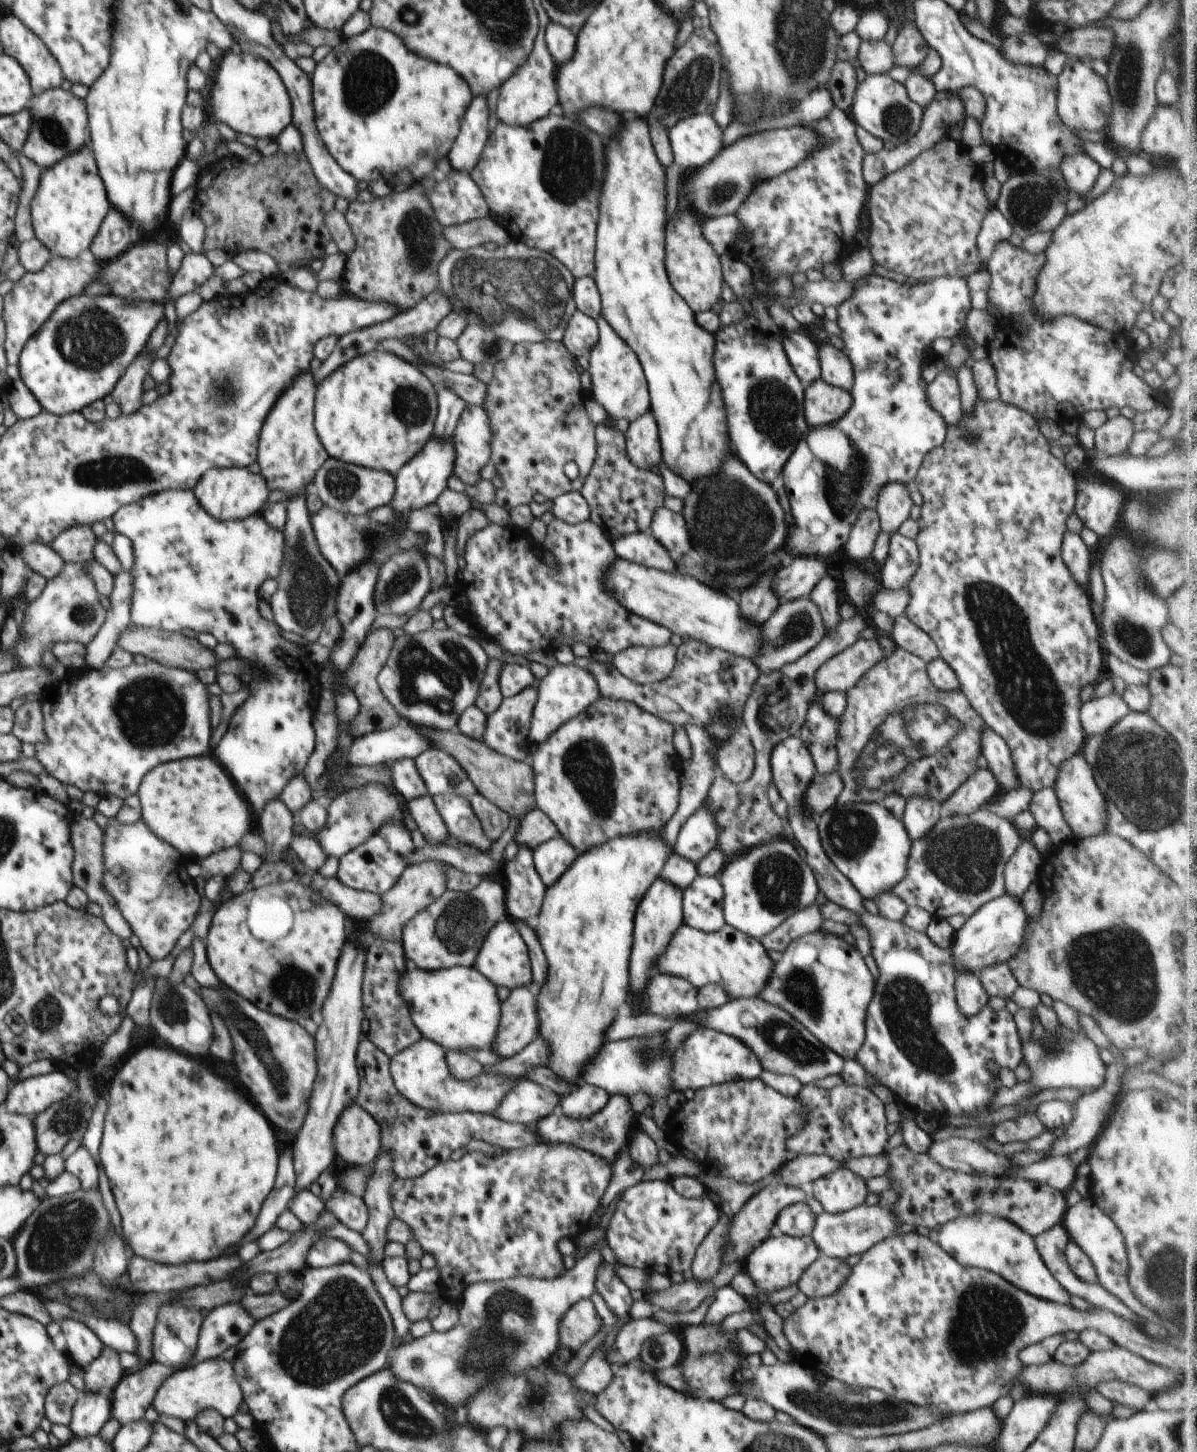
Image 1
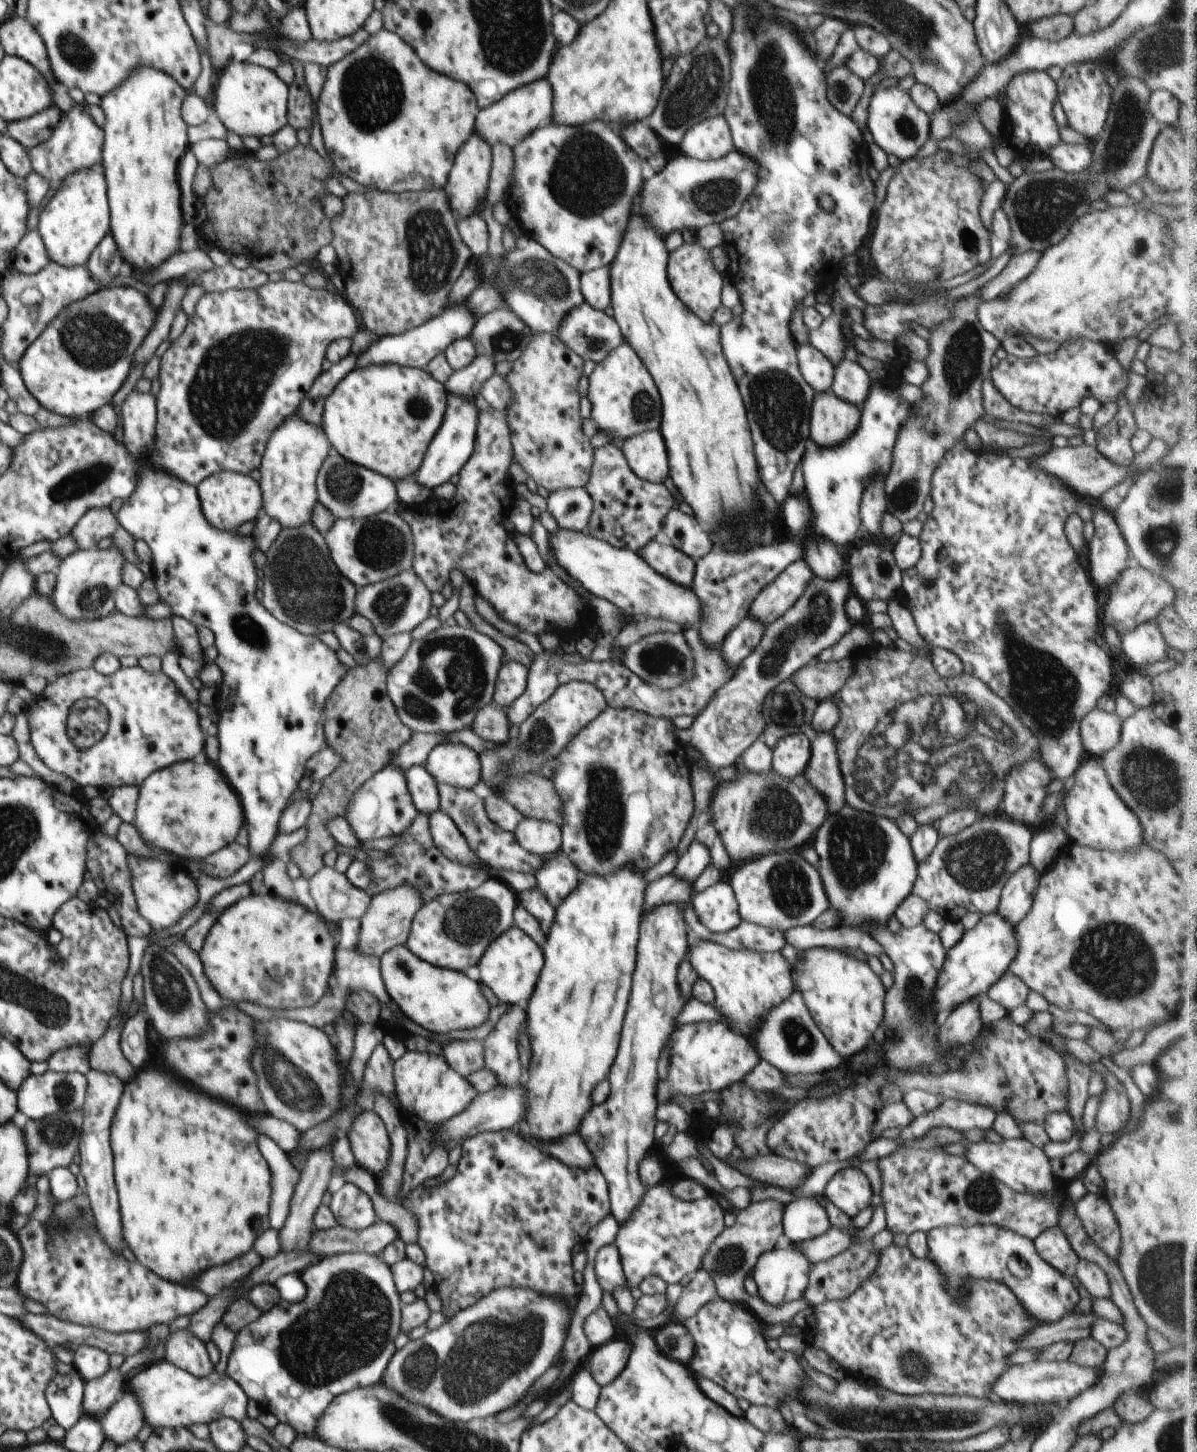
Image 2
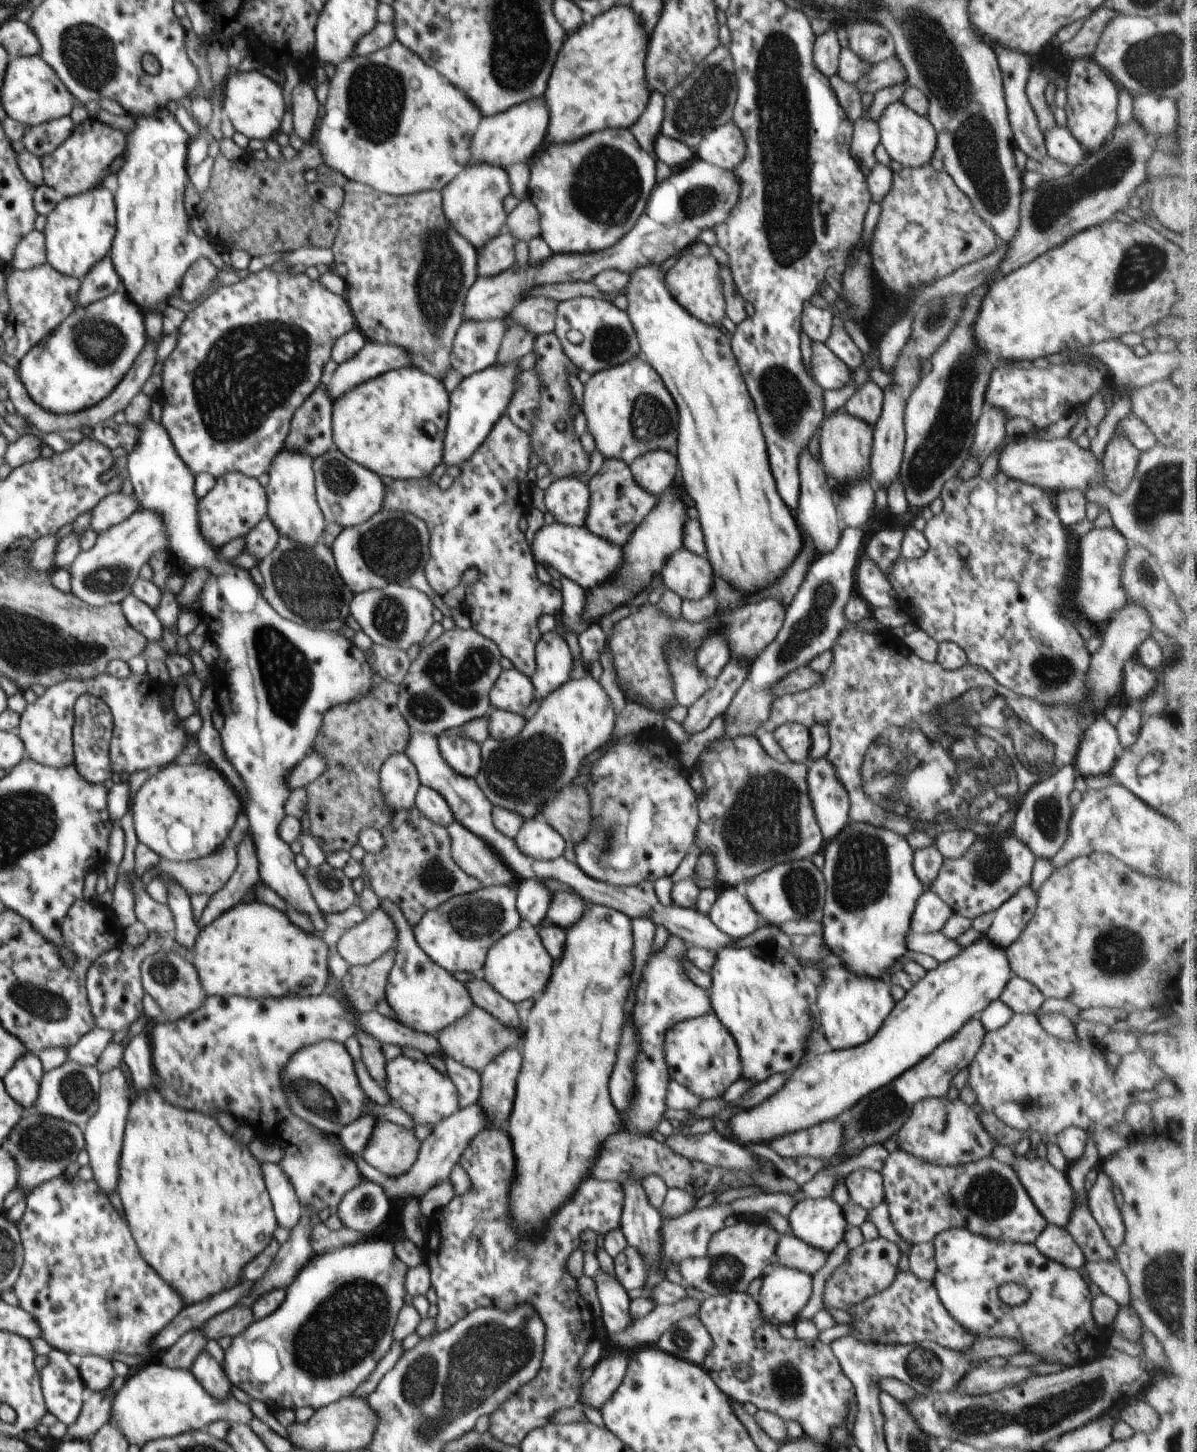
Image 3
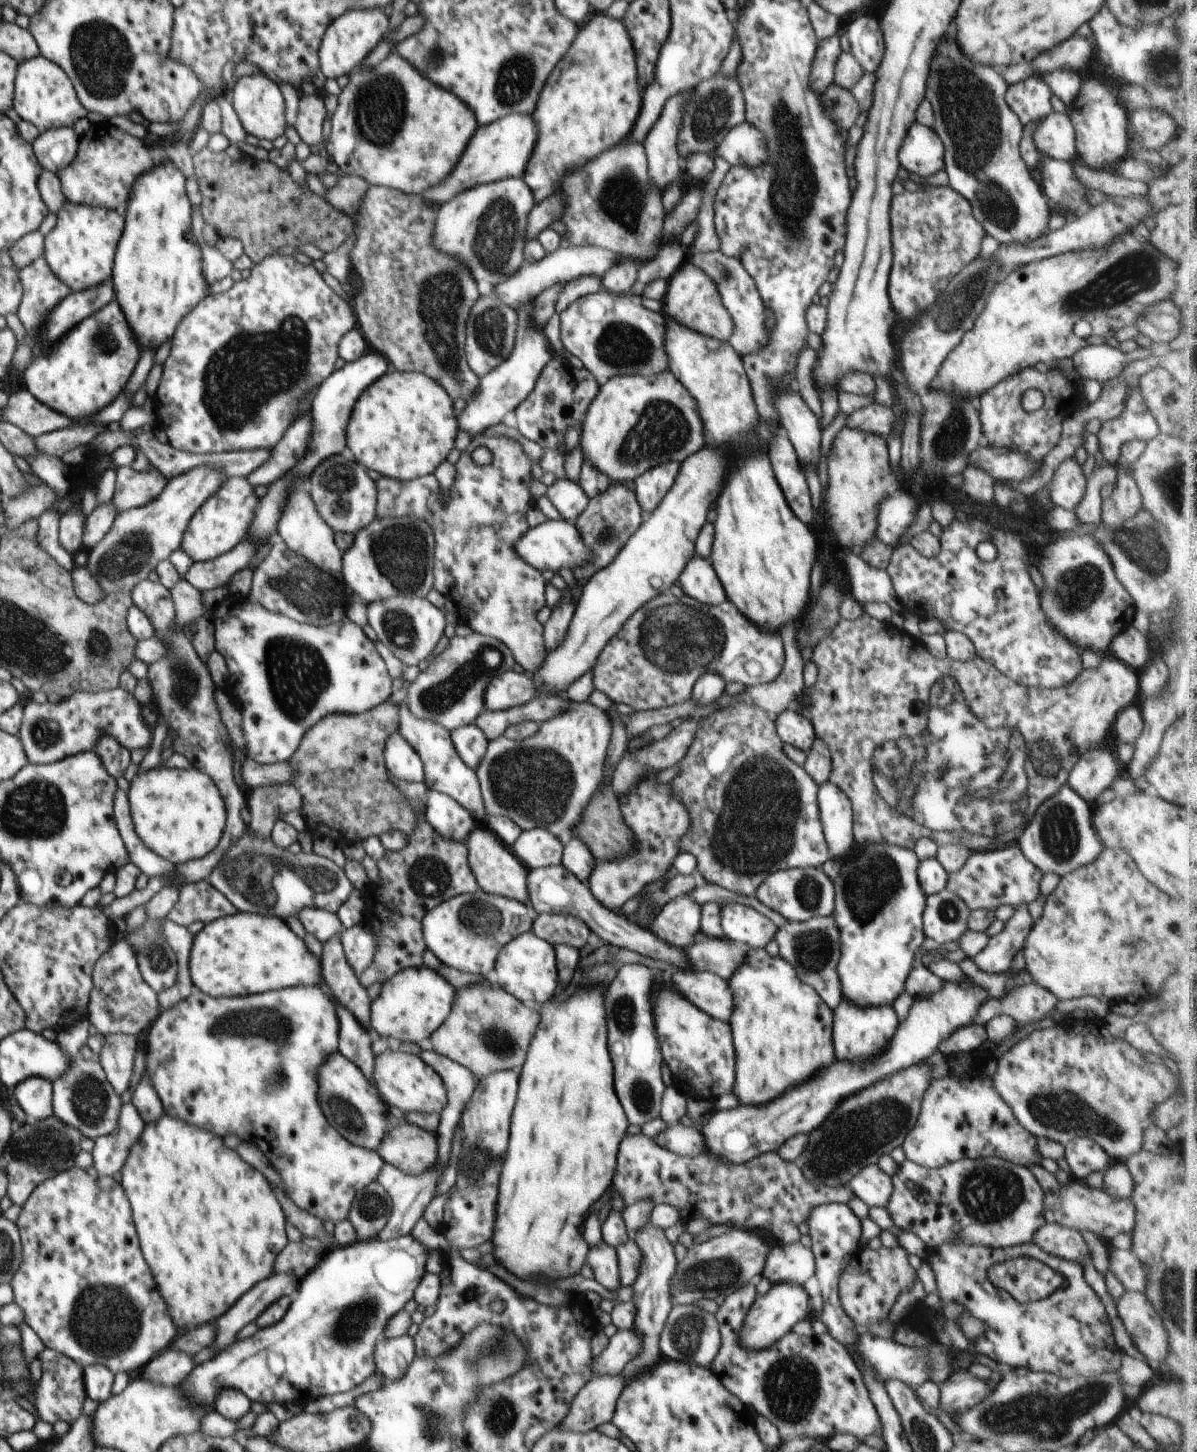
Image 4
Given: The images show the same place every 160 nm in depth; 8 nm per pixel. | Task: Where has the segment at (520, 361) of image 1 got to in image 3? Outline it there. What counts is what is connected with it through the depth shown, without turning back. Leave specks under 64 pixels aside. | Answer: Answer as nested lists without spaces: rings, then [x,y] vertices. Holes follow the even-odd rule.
[[[554,333],[536,336],[532,352],[536,355],[536,363],[532,370],[538,372],[542,382],[540,386],[540,408],[536,412],[536,420],[532,430],[528,432],[532,453],[539,457],[540,464],[547,464],[552,480],[564,478],[576,479],[590,467],[590,456],[585,452],[578,435],[574,431],[574,417],[569,413],[574,403],[572,390],[568,381],[570,373],[577,374],[576,364],[564,353],[560,340]],[[564,421],[565,429],[556,428],[556,422]]]

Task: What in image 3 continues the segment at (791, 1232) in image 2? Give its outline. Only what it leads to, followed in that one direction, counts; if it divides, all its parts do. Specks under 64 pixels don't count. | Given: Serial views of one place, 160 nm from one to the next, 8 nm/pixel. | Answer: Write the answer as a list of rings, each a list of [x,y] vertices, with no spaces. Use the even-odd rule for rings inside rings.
[[[831,1197],[799,1201],[787,1220],[797,1238],[828,1255],[842,1242],[846,1232],[842,1208]]]

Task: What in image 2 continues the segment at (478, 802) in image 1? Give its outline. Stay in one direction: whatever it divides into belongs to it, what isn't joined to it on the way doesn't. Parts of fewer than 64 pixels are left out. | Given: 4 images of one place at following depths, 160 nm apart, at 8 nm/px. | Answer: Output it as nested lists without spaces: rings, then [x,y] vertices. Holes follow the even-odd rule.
[[[484,781],[474,786],[473,791],[484,799],[488,818],[495,822],[500,828],[513,833],[520,821],[524,818],[506,799],[502,799],[490,792]]]

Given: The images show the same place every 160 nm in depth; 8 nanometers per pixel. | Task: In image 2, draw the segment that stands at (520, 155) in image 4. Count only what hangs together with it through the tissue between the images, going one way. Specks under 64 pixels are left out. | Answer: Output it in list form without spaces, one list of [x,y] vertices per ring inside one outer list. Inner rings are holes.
[[[544,77],[539,81],[524,85],[508,94],[487,109],[480,109],[475,120],[475,132],[491,146],[505,144],[514,148],[537,128],[547,125],[553,115],[553,92],[551,84]]]

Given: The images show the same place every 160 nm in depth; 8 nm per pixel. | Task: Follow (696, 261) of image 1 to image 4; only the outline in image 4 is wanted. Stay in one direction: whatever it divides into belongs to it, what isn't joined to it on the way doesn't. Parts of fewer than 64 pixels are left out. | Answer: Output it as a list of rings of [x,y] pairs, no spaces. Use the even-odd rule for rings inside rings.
[[[689,259],[685,260],[683,264],[674,272],[674,275],[664,282],[663,291],[665,295],[662,298],[663,309],[661,313],[669,318],[674,318],[676,322],[680,322],[682,326],[694,330],[694,332],[700,332],[704,336],[710,336],[710,338],[716,338],[716,340],[722,340],[722,342],[732,342],[733,335],[733,321],[728,314],[728,310],[723,306],[720,294],[716,289],[715,283],[708,277],[708,274],[694,266]]]

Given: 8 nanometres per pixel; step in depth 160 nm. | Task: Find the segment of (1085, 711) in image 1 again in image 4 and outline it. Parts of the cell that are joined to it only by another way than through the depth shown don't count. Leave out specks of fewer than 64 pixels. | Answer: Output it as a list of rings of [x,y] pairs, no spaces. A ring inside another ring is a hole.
[[[1099,747],[1084,754],[1071,770],[1067,786],[1088,804],[1094,800],[1118,778],[1118,759],[1109,749]]]

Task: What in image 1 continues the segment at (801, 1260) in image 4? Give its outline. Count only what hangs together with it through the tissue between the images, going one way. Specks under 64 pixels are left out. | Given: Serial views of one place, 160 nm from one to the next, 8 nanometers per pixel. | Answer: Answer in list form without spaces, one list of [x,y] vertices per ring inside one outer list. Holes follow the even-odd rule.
[[[864,1204],[846,1212],[818,1215],[811,1237],[820,1253],[824,1253],[830,1258],[842,1260],[848,1256],[864,1254],[875,1244],[896,1234],[896,1229],[899,1226],[894,1220],[890,1207],[881,1207],[879,1204],[874,1206]]]

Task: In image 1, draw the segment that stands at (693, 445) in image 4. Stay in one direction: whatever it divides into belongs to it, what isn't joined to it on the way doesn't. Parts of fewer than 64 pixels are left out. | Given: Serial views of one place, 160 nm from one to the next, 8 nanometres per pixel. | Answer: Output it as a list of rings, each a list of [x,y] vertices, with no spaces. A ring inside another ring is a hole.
[[[601,314],[596,323],[599,326],[599,341],[590,353],[587,371],[591,376],[592,388],[589,394],[606,410],[609,418],[626,418],[631,423],[650,413],[650,394],[643,368],[634,351]]]

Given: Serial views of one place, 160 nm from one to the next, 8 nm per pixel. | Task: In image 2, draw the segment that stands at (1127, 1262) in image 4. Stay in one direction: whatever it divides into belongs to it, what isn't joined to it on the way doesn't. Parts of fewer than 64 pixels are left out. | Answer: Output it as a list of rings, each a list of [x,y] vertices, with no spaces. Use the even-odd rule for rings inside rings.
[[[1080,1258],[1075,1280],[1081,1288],[1096,1299],[1110,1299],[1111,1286],[1107,1274],[1096,1263]]]

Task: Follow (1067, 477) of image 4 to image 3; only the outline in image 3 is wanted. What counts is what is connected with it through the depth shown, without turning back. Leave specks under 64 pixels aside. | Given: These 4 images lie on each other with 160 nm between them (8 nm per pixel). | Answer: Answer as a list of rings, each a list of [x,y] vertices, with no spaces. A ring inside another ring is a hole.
[[[1060,490],[1054,493],[1054,500],[1058,517],[1062,525],[1072,531],[1086,517],[1086,496],[1080,490]]]

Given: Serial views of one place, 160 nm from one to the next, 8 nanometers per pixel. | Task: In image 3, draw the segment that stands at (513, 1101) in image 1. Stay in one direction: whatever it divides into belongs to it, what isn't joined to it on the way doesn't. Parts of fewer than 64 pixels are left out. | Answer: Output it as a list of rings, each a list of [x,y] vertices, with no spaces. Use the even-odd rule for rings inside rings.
[[[480,1102],[470,1104],[470,1106],[454,1112],[451,1116],[444,1118],[444,1120],[434,1125],[430,1135],[421,1142],[420,1151],[418,1152],[416,1162],[414,1162],[412,1169],[407,1174],[392,1179],[390,1176],[386,1176],[386,1174],[382,1174],[378,1172],[376,1168],[368,1165],[361,1155],[348,1154],[348,1156],[352,1156],[356,1168],[360,1170],[360,1173],[367,1181],[382,1186],[382,1190],[384,1190],[395,1213],[408,1196],[410,1196],[410,1198],[416,1196],[416,1198],[422,1199],[430,1188],[438,1186],[438,1184],[444,1182],[444,1180],[449,1180],[454,1164],[459,1163],[460,1156],[462,1156],[468,1144],[470,1144],[476,1134],[480,1134],[482,1130],[486,1129],[488,1129],[488,1126],[486,1126],[486,1114],[484,1114],[484,1110],[480,1108]]]

